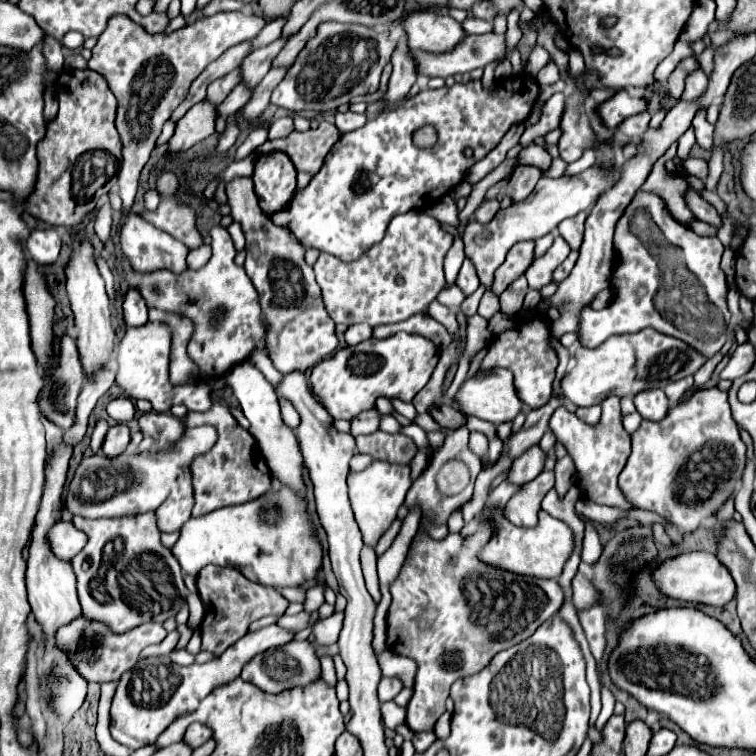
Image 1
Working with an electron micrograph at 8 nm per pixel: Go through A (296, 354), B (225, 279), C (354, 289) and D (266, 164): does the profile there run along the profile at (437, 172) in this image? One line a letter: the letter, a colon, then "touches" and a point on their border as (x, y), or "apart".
A: touches (294, 237)
B: apart
C: touches (373, 245)
D: touches (291, 198)

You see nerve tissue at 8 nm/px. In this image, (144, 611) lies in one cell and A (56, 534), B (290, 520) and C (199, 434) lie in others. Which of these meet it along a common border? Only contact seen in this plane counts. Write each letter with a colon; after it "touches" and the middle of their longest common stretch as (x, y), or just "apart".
A: touches (85, 534)
B: touches (177, 561)
C: touches (114, 515)

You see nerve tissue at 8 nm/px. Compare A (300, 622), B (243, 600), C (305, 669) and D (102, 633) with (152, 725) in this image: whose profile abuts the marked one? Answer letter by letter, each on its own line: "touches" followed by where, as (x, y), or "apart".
A: touches (285, 628)
B: touches (233, 643)
C: touches (262, 652)
D: touches (129, 669)

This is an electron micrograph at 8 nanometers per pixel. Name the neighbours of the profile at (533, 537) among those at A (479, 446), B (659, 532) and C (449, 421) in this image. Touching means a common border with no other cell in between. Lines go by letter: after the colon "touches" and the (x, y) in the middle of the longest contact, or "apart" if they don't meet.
A: apart
B: apart
C: apart

